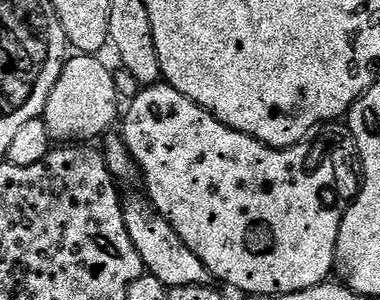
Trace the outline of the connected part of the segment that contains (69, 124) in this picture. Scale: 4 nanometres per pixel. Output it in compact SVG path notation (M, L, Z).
M76 54L65 59L62 74L58 78L58 82L54 82L54 90L50 90L50 98L42 113L42 118L46 122L46 130L52 141L64 146L80 146L85 142L95 141L92 140L95 136L102 135L115 120L117 123L122 101L116 95L116 77L113 69L108 69L100 59L101 57L96 54Z

